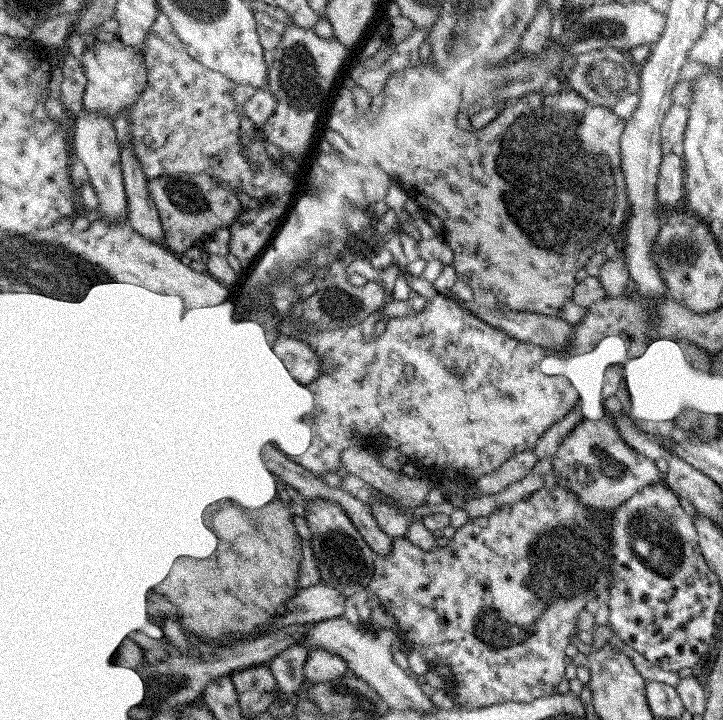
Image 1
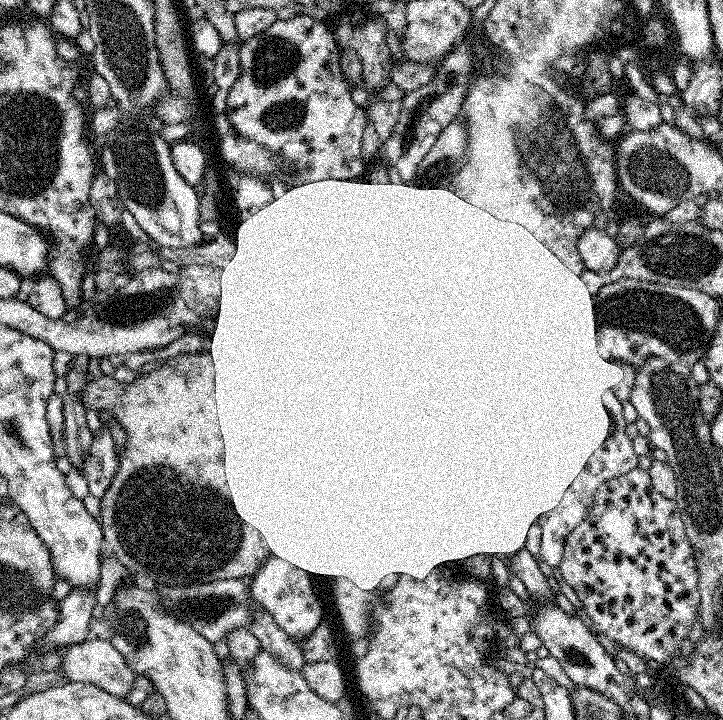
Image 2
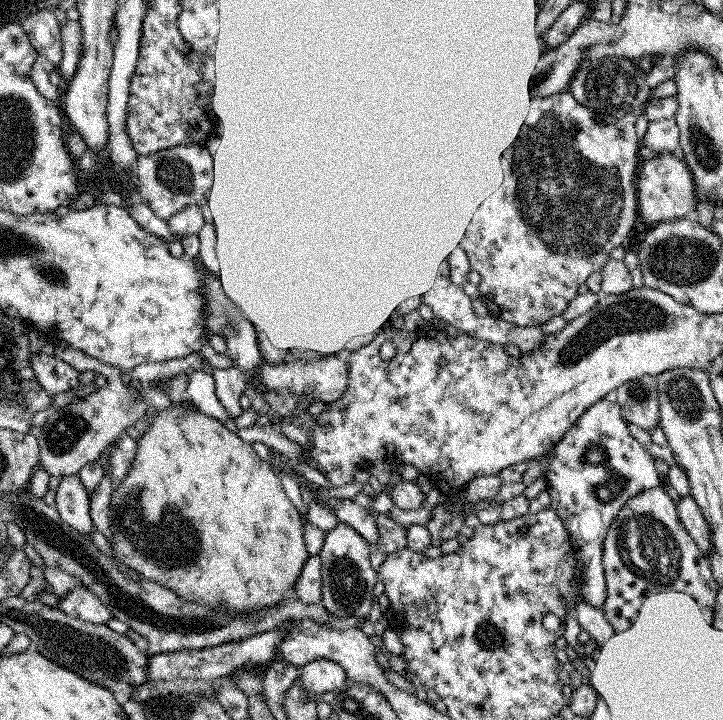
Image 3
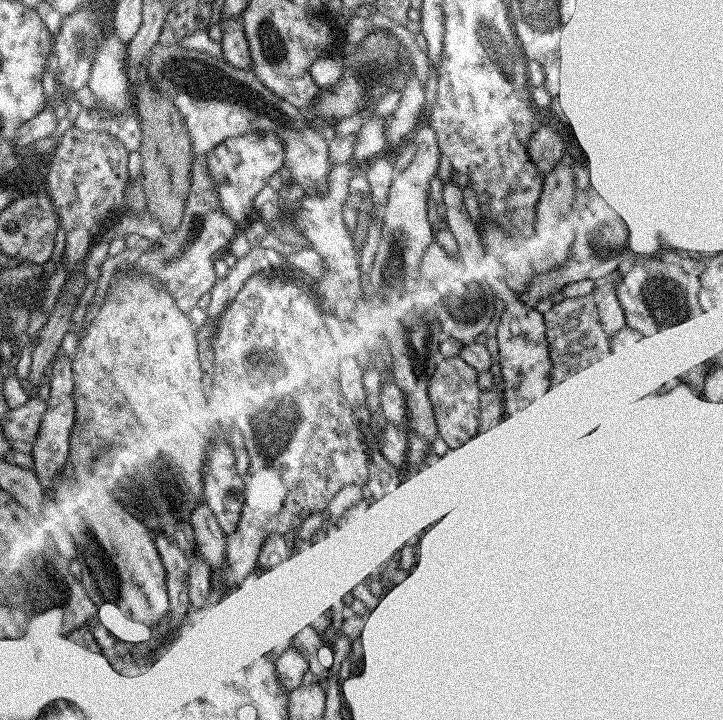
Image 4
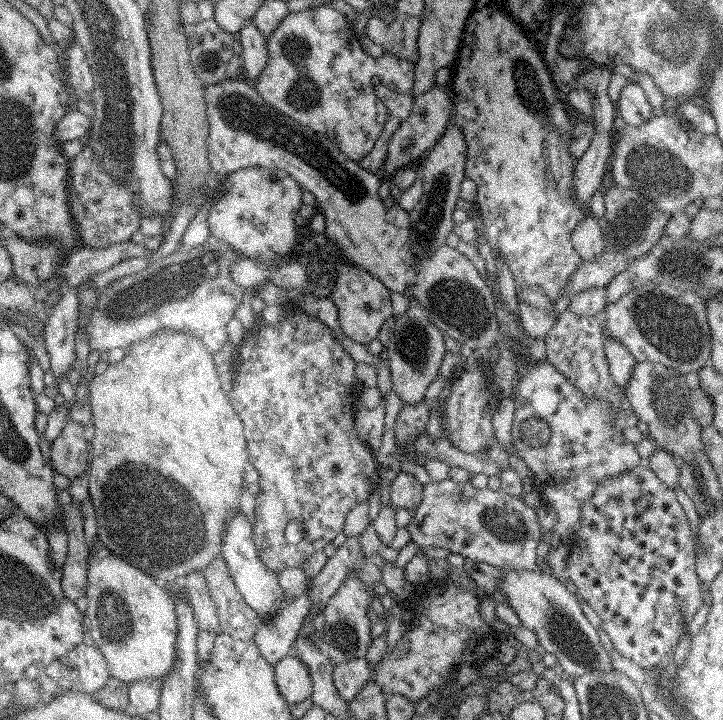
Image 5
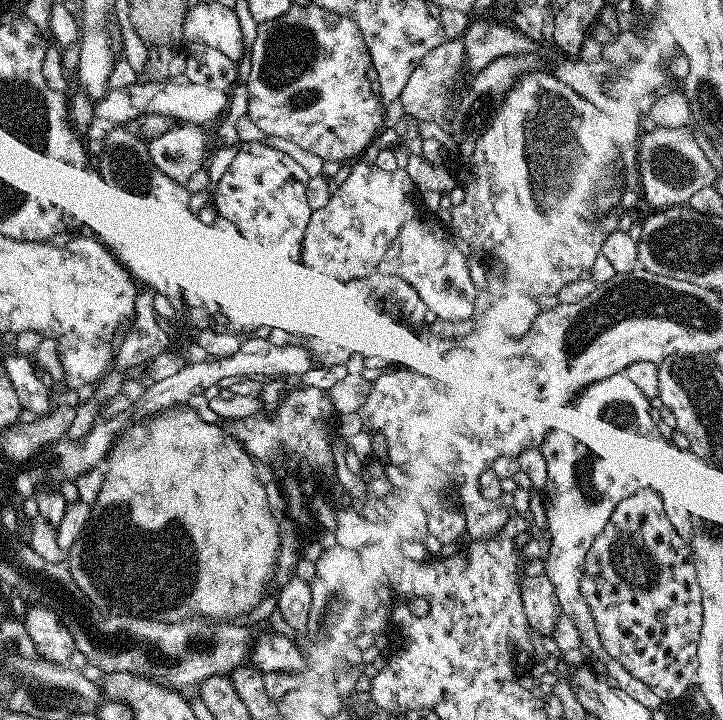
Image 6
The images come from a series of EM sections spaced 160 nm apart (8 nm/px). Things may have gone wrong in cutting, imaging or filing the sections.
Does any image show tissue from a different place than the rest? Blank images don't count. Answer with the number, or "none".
none

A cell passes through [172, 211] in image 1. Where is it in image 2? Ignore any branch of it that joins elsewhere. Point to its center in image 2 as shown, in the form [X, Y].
[189, 155]

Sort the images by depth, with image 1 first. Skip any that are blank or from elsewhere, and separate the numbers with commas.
1, 3, 6, 2, 5, 4

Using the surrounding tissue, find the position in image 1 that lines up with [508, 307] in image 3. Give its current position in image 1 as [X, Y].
[500, 294]

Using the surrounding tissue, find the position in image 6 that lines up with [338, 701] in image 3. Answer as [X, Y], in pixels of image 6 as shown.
[333, 708]

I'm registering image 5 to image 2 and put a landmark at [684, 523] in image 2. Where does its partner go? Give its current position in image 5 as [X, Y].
[694, 528]

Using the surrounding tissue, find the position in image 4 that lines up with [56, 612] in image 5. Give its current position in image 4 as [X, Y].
[52, 589]

